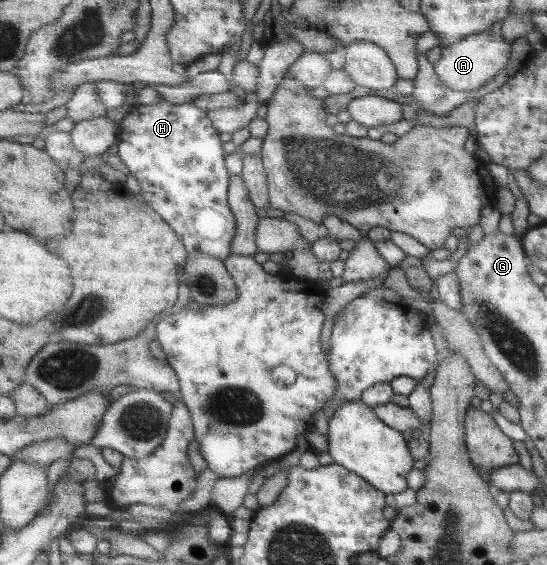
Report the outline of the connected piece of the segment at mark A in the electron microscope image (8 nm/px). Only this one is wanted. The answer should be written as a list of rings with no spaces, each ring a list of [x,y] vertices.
[[[495,22],[488,33],[469,34],[457,43],[443,45],[441,57],[433,64],[439,81],[453,91],[473,91],[504,69],[511,53],[511,46],[502,36],[501,26],[501,22]]]

